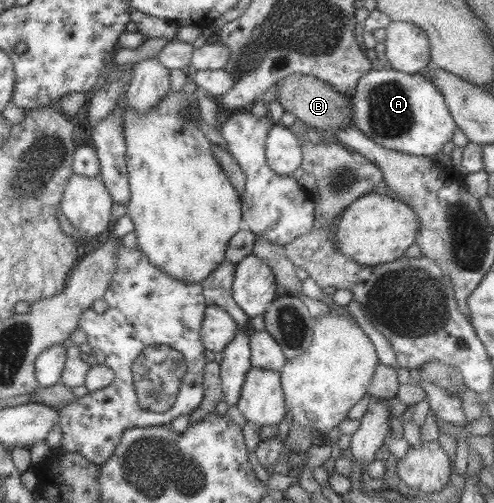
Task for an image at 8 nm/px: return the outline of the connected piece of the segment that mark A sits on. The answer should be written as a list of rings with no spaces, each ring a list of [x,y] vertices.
[[[373,65],[357,80],[350,104],[354,128],[373,143],[409,156],[435,156],[441,146],[451,141],[456,125],[441,92],[419,73],[408,75]]]

